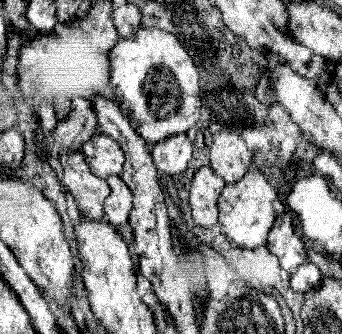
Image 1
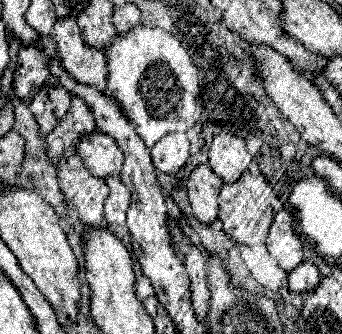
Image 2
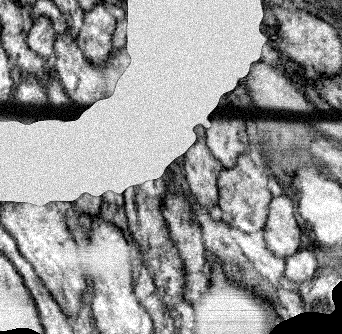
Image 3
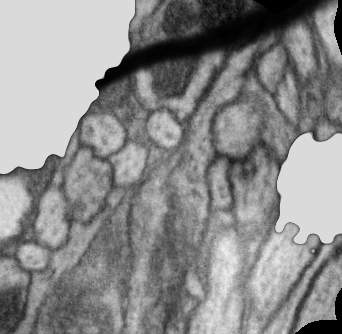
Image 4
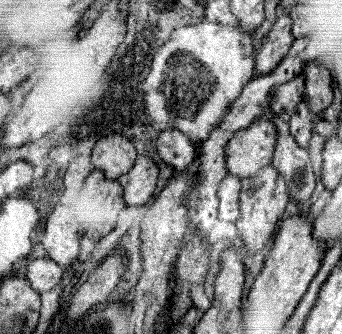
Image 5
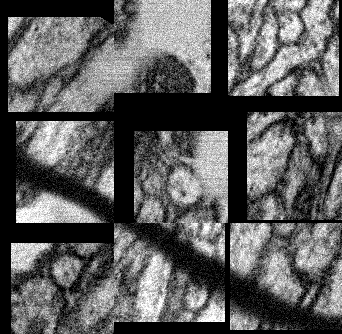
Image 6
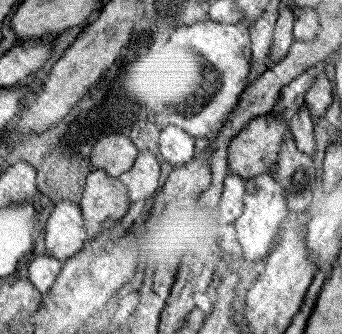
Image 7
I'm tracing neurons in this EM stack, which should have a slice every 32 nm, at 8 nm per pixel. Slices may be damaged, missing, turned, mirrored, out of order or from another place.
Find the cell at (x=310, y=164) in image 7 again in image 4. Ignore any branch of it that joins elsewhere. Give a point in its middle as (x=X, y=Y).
(x=280, y=139)

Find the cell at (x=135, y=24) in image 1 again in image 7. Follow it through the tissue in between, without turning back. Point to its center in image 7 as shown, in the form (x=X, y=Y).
(x=225, y=11)

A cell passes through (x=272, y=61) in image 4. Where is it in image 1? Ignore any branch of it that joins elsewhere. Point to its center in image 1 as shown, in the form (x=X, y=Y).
(x=61, y=100)

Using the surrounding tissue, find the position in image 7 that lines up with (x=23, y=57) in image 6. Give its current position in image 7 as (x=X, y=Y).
(x=26, y=20)

